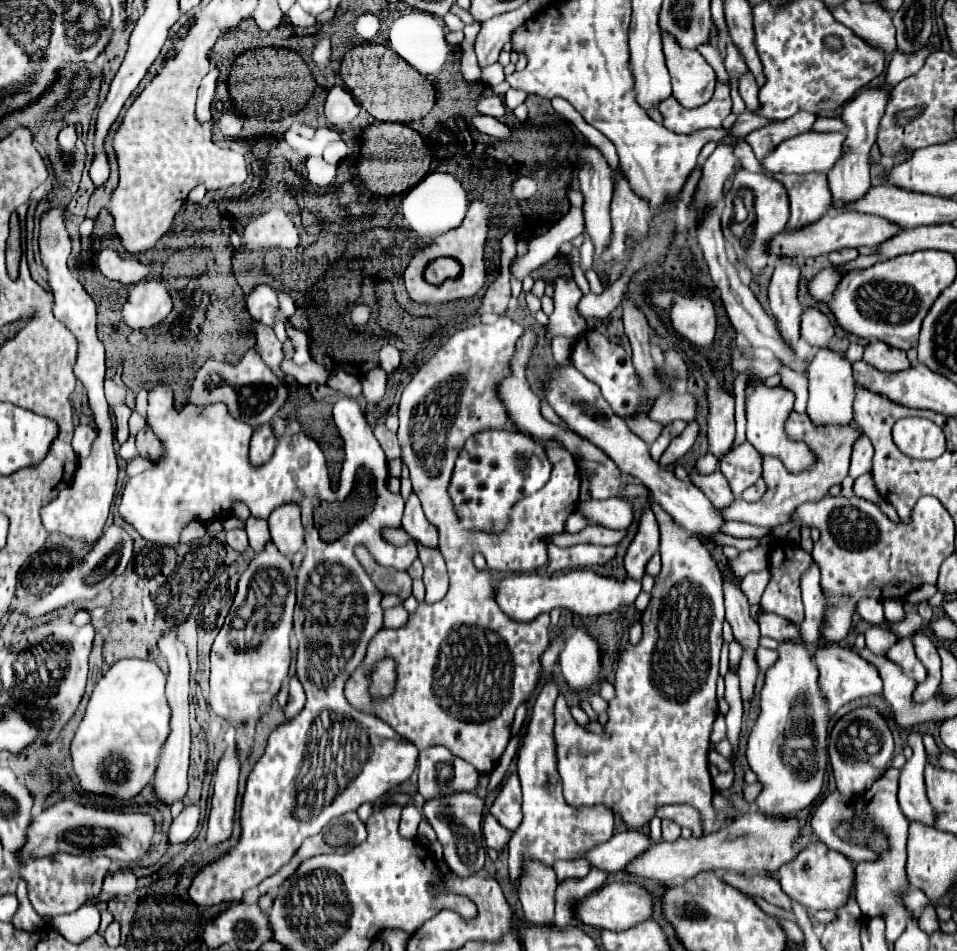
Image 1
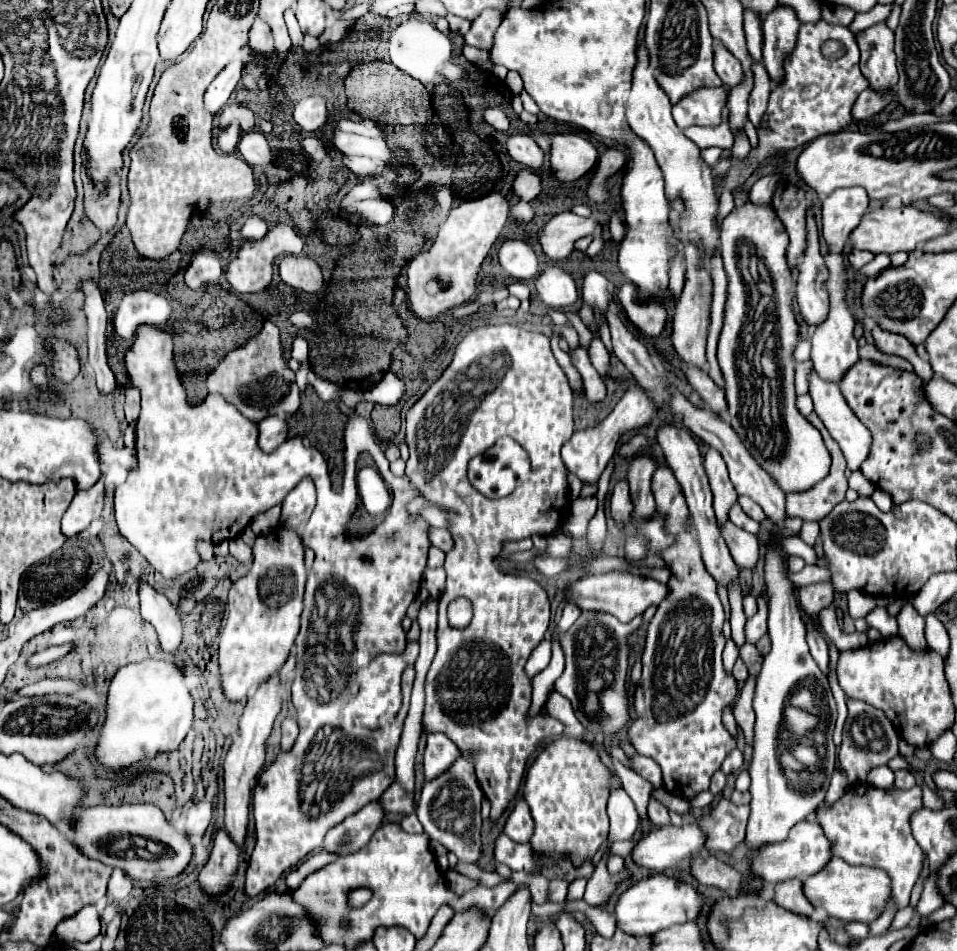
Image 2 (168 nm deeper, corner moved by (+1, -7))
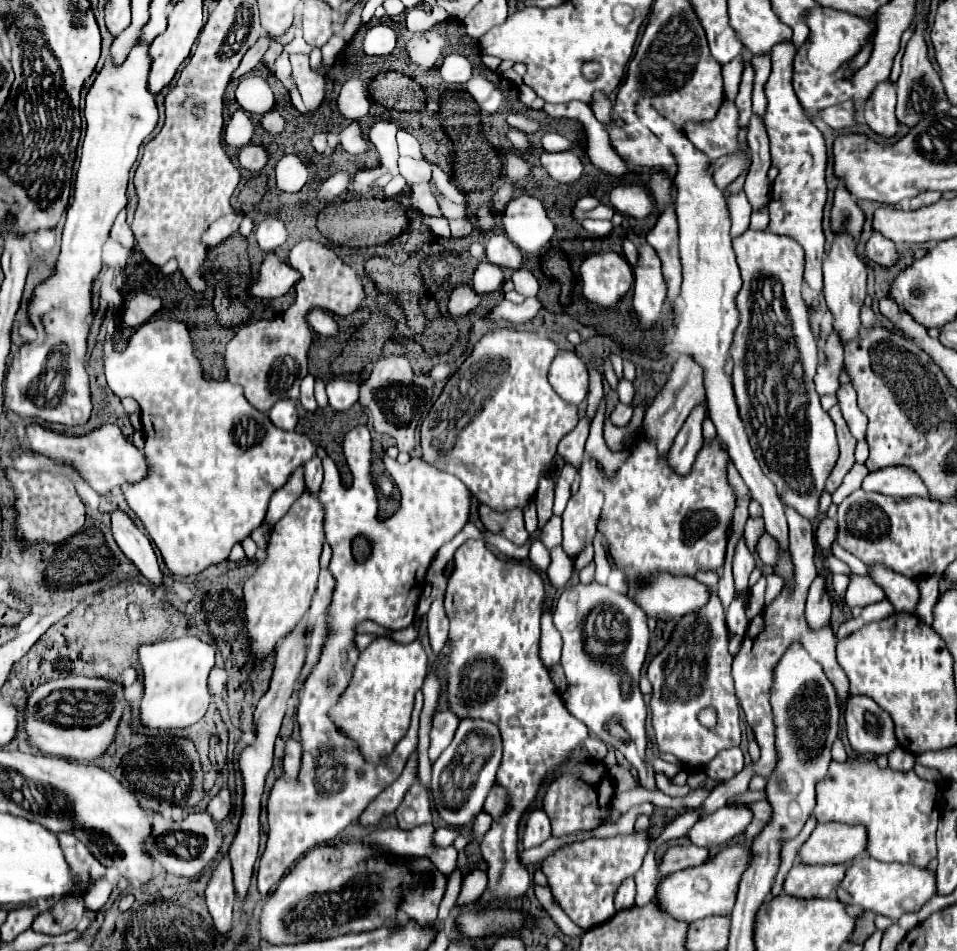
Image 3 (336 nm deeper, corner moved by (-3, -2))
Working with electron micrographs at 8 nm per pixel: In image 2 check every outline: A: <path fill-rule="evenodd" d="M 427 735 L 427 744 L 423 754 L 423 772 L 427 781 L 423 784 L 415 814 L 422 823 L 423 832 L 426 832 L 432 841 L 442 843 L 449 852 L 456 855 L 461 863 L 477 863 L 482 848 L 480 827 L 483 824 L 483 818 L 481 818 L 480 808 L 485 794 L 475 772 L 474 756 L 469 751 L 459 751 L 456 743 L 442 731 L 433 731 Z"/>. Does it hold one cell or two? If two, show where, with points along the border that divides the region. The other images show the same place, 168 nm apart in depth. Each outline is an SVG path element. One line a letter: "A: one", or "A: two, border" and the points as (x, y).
A: two, border (459, 751), (445, 770), (432, 778), (426, 779)

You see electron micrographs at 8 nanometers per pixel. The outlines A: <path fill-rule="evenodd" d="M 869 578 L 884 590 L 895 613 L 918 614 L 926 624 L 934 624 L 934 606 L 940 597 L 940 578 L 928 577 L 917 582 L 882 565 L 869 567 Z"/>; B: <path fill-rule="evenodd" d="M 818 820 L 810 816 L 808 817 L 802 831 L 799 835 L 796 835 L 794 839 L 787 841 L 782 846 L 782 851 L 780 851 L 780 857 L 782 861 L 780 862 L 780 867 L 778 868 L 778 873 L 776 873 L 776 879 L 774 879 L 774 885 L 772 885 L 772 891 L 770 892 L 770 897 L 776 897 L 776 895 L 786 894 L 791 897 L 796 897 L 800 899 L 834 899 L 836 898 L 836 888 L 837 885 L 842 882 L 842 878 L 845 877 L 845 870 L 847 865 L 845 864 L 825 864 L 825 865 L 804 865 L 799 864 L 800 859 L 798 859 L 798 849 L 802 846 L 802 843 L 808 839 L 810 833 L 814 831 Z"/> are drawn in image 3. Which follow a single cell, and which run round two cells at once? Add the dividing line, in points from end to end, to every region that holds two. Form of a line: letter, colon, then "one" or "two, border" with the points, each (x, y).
A: two, border (917, 582), (918, 602), (915, 609), (916, 613)
B: two, border (798, 863), (785, 875), (782, 883), (783, 892)

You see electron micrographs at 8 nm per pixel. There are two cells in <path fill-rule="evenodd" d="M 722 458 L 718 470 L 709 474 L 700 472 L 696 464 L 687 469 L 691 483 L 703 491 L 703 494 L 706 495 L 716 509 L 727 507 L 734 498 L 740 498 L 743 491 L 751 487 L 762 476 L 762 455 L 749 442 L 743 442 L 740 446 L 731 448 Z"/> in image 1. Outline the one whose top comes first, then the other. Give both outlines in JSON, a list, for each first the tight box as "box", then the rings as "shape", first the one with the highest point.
[{"box":[718,442,762,498],"shape":[[[749,442],[731,448],[722,456],[718,471],[727,479],[734,498],[740,498],[762,476],[762,455]]]},{"box":[687,464,734,509],"shape":[[[693,464],[687,469],[687,473],[689,473],[688,478],[691,483],[703,491],[716,509],[727,507],[734,500],[727,479],[721,471],[715,470],[709,474],[703,474],[698,470],[696,464]]]}]

